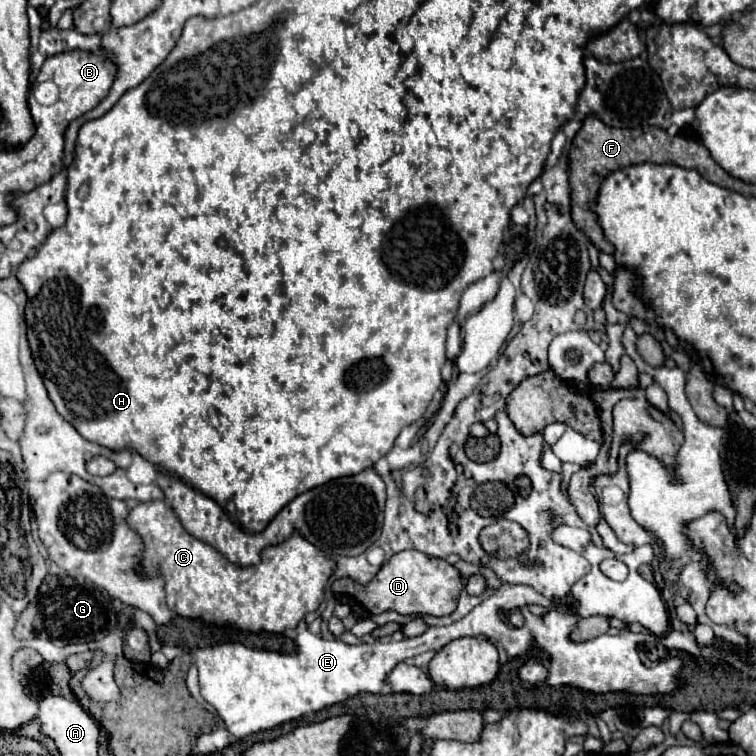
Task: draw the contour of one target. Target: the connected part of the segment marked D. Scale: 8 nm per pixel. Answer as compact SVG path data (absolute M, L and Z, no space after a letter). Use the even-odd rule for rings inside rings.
M404 550L404 552L394 554L368 584L354 582L352 578L340 578L332 584L334 594L354 596L372 614L394 610L398 614L418 614L418 616L452 614L456 610L458 594L462 592L462 588L464 588L462 576L456 566L448 564L442 558L422 554L418 550Z

